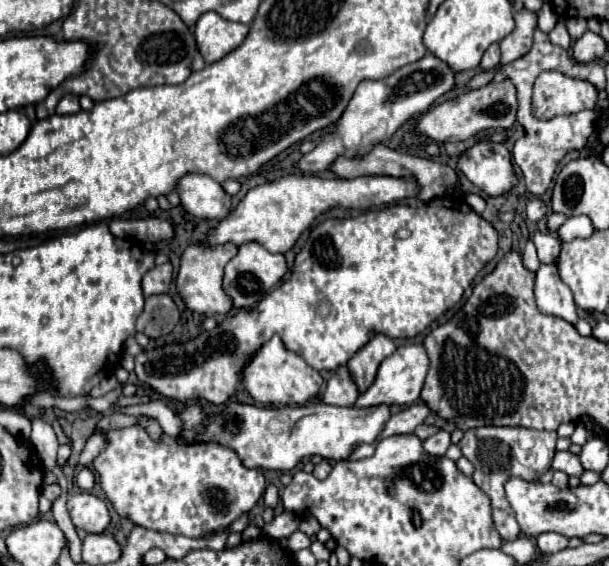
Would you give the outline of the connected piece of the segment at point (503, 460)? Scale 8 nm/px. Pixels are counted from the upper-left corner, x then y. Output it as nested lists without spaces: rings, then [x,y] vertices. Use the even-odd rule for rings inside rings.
[[[478,427],[478,429],[468,429],[464,433],[464,439],[458,443],[462,455],[476,467],[472,475],[474,483],[482,491],[486,491],[488,497],[492,499],[494,525],[504,541],[514,541],[516,537],[520,537],[518,521],[504,493],[506,479],[516,475],[526,481],[538,481],[550,469],[552,457],[556,453],[556,439],[558,439],[556,431],[538,431],[538,429],[522,429],[522,427]]]

